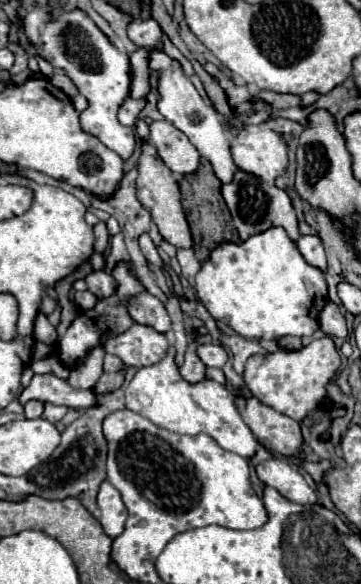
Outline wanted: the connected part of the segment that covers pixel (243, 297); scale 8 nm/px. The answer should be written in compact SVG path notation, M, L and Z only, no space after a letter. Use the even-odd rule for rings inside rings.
M272 227L260 235L254 235L246 243L218 245L195 276L195 290L199 301L204 303L204 307L216 321L232 327L238 335L248 339L312 335L318 329L318 315L328 301L324 273L306 263L306 259L296 249L296 243L292 243L286 231L280 227Z

